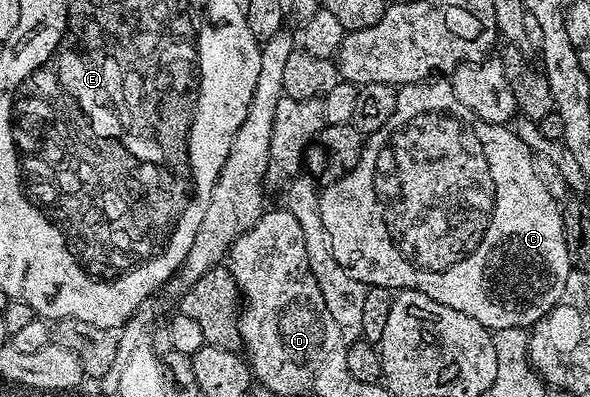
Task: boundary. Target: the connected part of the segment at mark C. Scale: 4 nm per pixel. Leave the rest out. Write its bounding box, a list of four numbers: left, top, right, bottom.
[319,78,573,330]

